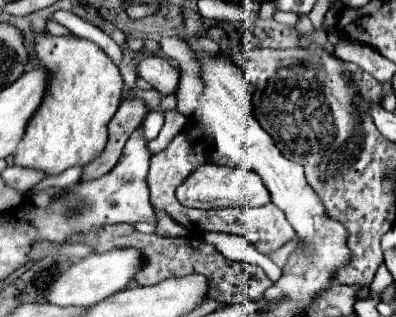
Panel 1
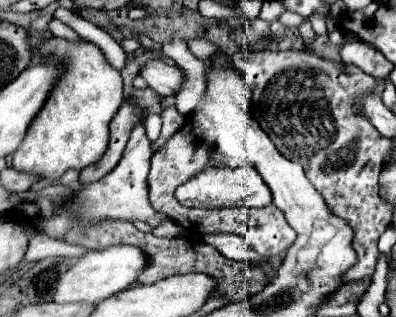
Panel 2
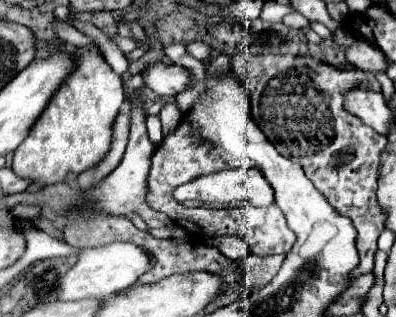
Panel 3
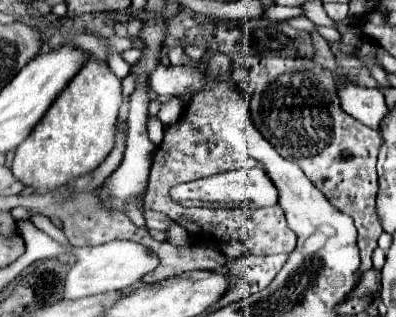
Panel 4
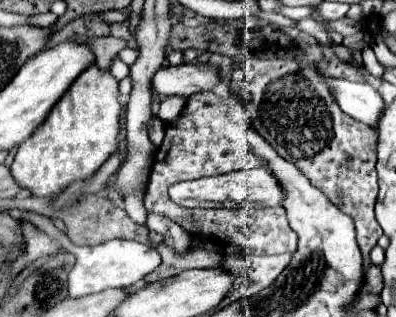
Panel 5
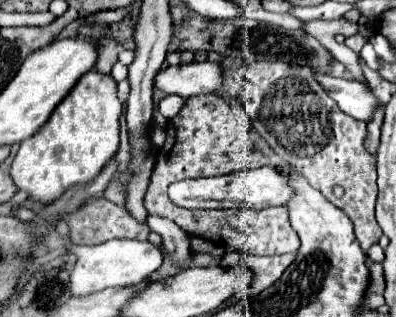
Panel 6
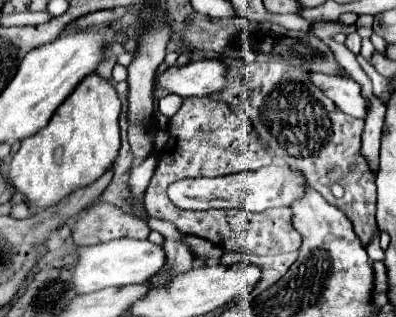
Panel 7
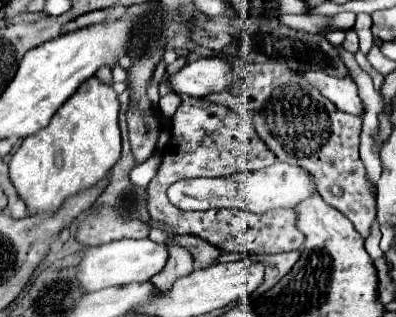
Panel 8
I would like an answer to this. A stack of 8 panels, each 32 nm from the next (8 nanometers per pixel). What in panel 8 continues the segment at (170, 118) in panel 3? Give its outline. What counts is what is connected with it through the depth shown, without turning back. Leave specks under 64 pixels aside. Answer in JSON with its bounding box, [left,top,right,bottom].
[158,92,182,118]

